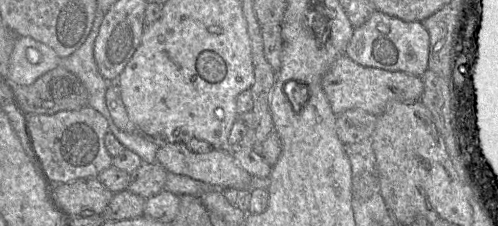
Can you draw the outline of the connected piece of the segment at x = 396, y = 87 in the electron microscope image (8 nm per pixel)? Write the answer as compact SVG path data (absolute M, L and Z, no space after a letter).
M345 54L337 57L332 63L323 76L321 84L331 109L336 115L349 109L361 109L378 116L392 102L419 101L424 89L421 77L405 72L391 72L380 68L363 67Z

